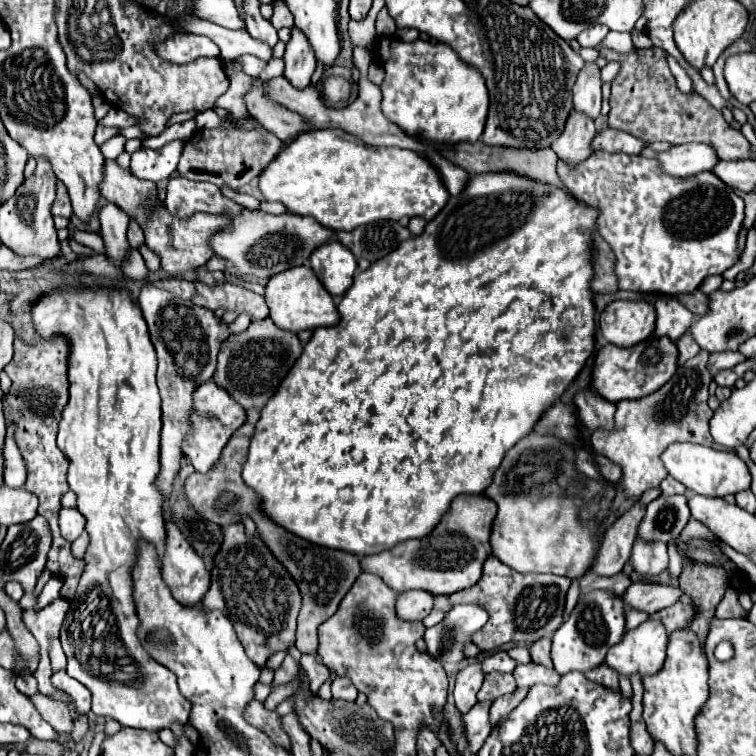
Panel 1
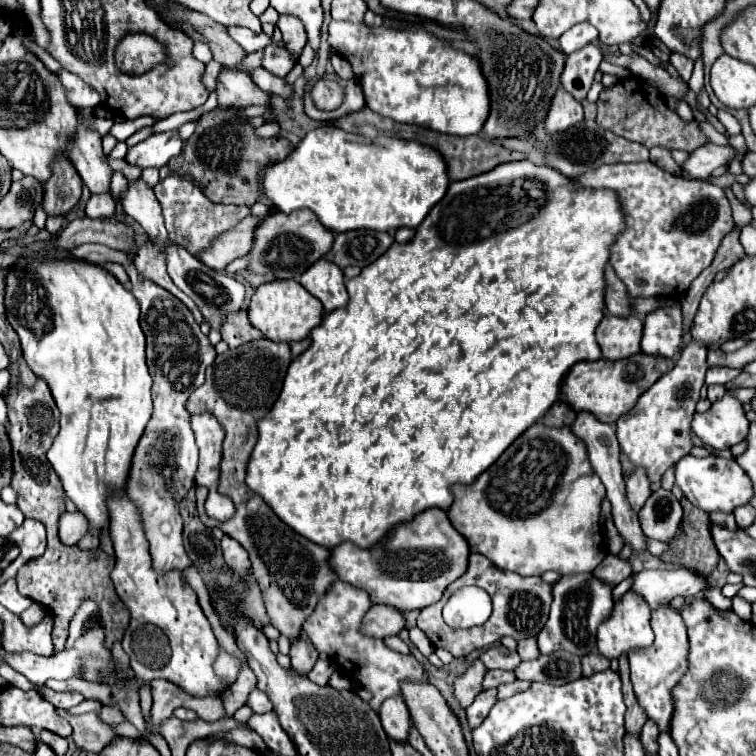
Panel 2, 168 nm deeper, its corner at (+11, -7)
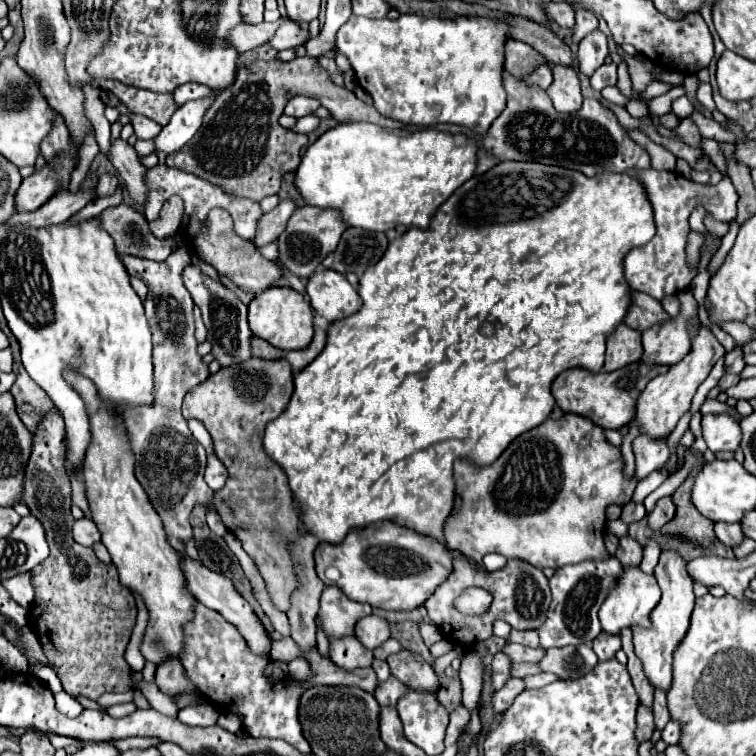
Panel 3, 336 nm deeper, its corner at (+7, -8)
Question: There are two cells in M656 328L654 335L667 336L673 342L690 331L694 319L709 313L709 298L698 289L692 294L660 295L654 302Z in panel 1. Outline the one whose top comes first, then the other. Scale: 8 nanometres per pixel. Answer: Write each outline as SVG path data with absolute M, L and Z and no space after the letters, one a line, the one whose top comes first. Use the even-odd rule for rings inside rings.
M698 289L692 294L677 295L676 297L688 310L693 312L695 318L703 317L709 313L709 298L707 294Z
M660 295L654 302L656 311L656 328L654 335L667 336L673 342L690 331L694 322L694 315L677 297Z

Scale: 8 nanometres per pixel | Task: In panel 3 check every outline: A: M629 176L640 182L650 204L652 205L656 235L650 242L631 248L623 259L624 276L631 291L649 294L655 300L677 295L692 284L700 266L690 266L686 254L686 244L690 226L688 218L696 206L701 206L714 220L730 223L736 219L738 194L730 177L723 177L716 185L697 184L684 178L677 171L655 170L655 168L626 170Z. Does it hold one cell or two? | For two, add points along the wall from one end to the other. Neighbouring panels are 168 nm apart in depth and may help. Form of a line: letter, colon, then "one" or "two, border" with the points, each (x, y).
A: one

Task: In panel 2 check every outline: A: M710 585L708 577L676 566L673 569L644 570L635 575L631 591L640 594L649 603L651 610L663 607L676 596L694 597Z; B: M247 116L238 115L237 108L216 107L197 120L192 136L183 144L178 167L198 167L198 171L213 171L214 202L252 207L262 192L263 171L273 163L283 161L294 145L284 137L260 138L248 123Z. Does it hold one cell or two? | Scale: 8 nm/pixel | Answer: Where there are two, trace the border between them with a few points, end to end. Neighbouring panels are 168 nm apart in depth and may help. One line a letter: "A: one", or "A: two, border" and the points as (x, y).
A: one
B: one

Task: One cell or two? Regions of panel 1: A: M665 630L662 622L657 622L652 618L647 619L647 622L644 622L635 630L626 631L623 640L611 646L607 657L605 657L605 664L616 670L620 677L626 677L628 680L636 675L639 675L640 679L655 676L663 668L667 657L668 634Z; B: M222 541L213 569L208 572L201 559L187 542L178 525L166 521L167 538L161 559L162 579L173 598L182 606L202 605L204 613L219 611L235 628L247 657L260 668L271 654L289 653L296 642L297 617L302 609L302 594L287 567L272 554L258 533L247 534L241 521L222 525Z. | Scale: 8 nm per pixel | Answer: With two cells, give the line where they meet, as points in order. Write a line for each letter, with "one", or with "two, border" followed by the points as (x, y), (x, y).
A: one
B: two, border (210, 572), (209, 587), (200, 599), (201, 602)

